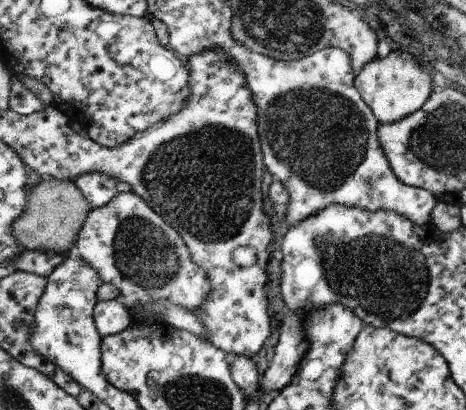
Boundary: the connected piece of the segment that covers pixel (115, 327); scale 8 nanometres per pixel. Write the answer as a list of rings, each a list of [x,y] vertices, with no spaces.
[[[118,298],[107,301],[98,301],[95,308],[96,328],[101,337],[115,335],[125,331],[134,318],[126,305]]]

